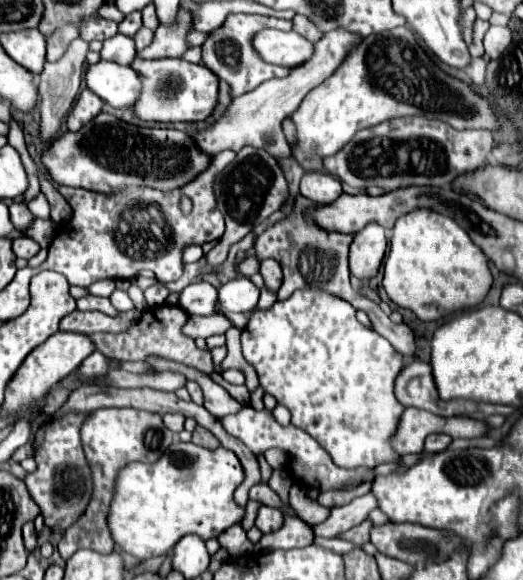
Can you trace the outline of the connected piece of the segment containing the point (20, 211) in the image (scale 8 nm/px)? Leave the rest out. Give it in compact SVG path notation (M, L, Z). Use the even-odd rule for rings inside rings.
M12 203L10 205L10 221L16 231L26 231L32 225L34 215L30 213L30 209L24 203Z

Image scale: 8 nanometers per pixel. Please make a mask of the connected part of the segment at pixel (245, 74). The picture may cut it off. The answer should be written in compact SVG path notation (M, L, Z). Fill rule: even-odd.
M230 15L224 25L220 29L216 29L212 33L212 37L206 39L206 43L202 45L202 59L206 63L206 67L210 71L214 71L220 79L224 79L230 89L232 89L232 99L238 95L244 95L252 89L256 89L260 83L274 79L274 77L286 77L288 69L286 67L278 67L278 65L270 65L264 63L260 59L260 55L254 51L252 47L252 37L266 29L266 27L274 27L274 29L284 29L288 31L292 27L292 21L284 21L284 19L274 19L274 17L262 17L262 15Z

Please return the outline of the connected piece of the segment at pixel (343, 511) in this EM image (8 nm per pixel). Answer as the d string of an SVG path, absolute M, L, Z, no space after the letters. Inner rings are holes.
M368 493L364 497L354 499L352 503L344 505L344 507L334 507L330 517L314 527L314 535L318 537L336 537L344 531L348 531L350 527L362 523L364 519L368 519L370 511L378 507L378 501L374 499L374 493Z

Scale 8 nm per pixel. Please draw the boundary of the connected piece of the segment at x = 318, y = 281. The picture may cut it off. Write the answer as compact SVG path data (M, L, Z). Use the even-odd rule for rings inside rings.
M298 195L294 199L294 209L280 221L276 221L272 227L268 227L262 235L258 235L256 239L256 255L258 257L272 257L276 259L280 265L282 265L282 271L284 271L284 281L282 281L282 287L278 291L278 299L286 299L290 297L296 289L322 289L322 291L328 291L330 295L336 295L344 301L350 301L356 309L364 309L372 327L382 335L386 337L392 347L402 353L404 357L414 357L416 353L416 343L414 343L414 333L412 329L406 325L406 323L392 323L388 315L382 313L382 309L370 301L368 297L360 295L358 291L352 289L350 285L350 271L348 271L348 249L350 249L350 243L354 239L354 235L346 235L346 233L332 233L332 231L326 231L322 227L318 227L312 219L306 217L306 211L308 209L316 209L320 207L318 203Z

